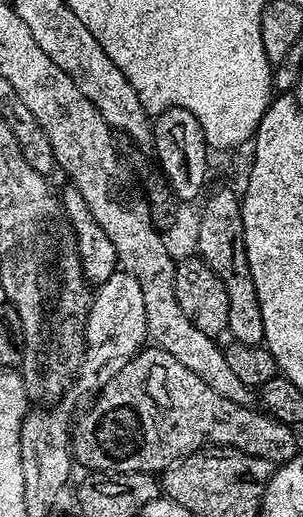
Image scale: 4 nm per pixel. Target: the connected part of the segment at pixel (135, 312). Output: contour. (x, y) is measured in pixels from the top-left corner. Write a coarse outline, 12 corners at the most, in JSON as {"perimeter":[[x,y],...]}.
{"perimeter":[[115,270],[96,288],[86,342],[121,365],[146,346],[143,289]]}

